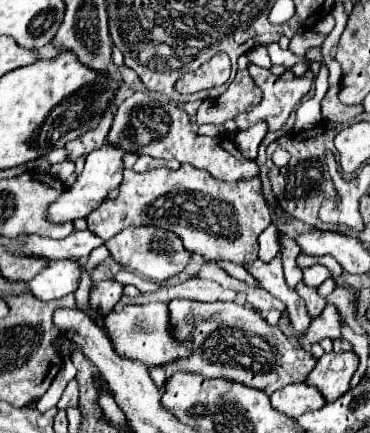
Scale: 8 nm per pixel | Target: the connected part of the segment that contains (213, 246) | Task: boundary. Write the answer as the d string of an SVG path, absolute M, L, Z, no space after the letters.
M182 165L178 171L166 167L144 173L124 171L116 199L108 201L108 207L98 207L88 215L86 223L88 229L104 241L128 225L156 223L156 227L176 231L176 235L182 237L184 247L190 247L190 251L206 259L228 259L242 265L258 258L258 236L270 225L270 211L260 189L260 179L220 183L206 171L190 165Z

